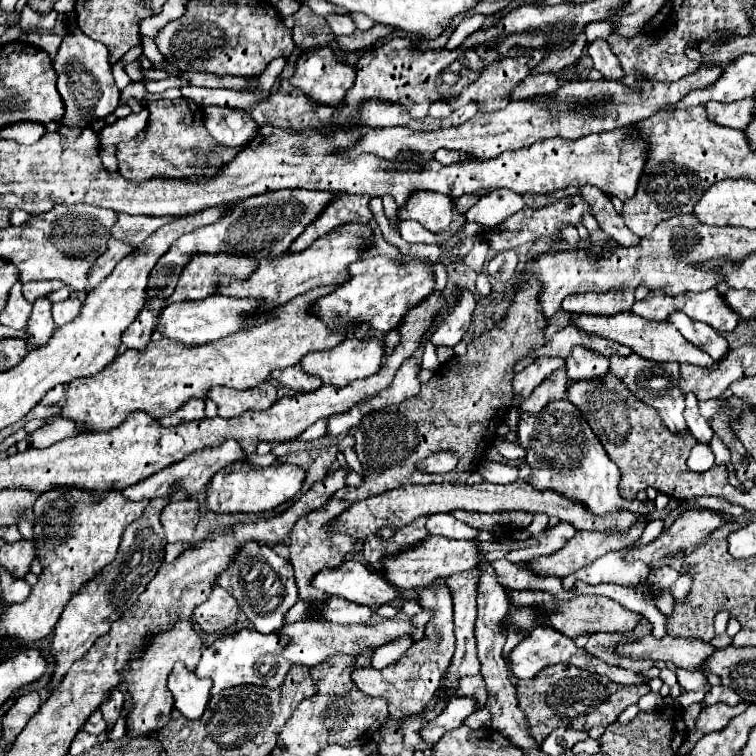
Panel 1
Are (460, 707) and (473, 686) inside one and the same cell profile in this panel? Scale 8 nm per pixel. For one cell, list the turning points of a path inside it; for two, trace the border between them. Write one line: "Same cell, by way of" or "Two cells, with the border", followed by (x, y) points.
Two cells, with the border (454, 696), (474, 699), (474, 702), (476, 702), (477, 709)

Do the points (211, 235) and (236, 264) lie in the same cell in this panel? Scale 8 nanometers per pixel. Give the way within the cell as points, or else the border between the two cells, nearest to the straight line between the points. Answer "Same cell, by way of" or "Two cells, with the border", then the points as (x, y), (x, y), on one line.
Two cells, with the border (163, 301), (171, 297), (187, 259), (191, 258), (195, 253), (217, 254), (218, 252), (225, 252), (230, 254), (258, 255), (260, 258)

